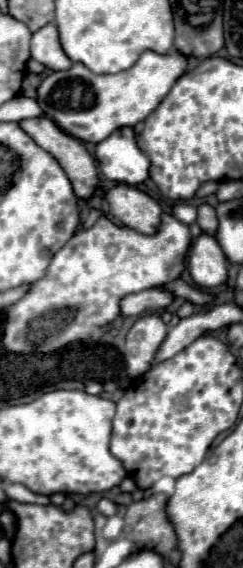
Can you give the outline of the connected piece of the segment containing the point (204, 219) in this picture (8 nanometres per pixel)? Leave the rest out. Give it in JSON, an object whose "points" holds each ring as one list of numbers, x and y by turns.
{"points":[[199,206,199,212,197,212,197,224,201,226,201,230,205,234,211,234,215,236,217,234,217,216,215,216,215,210,211,206]]}

